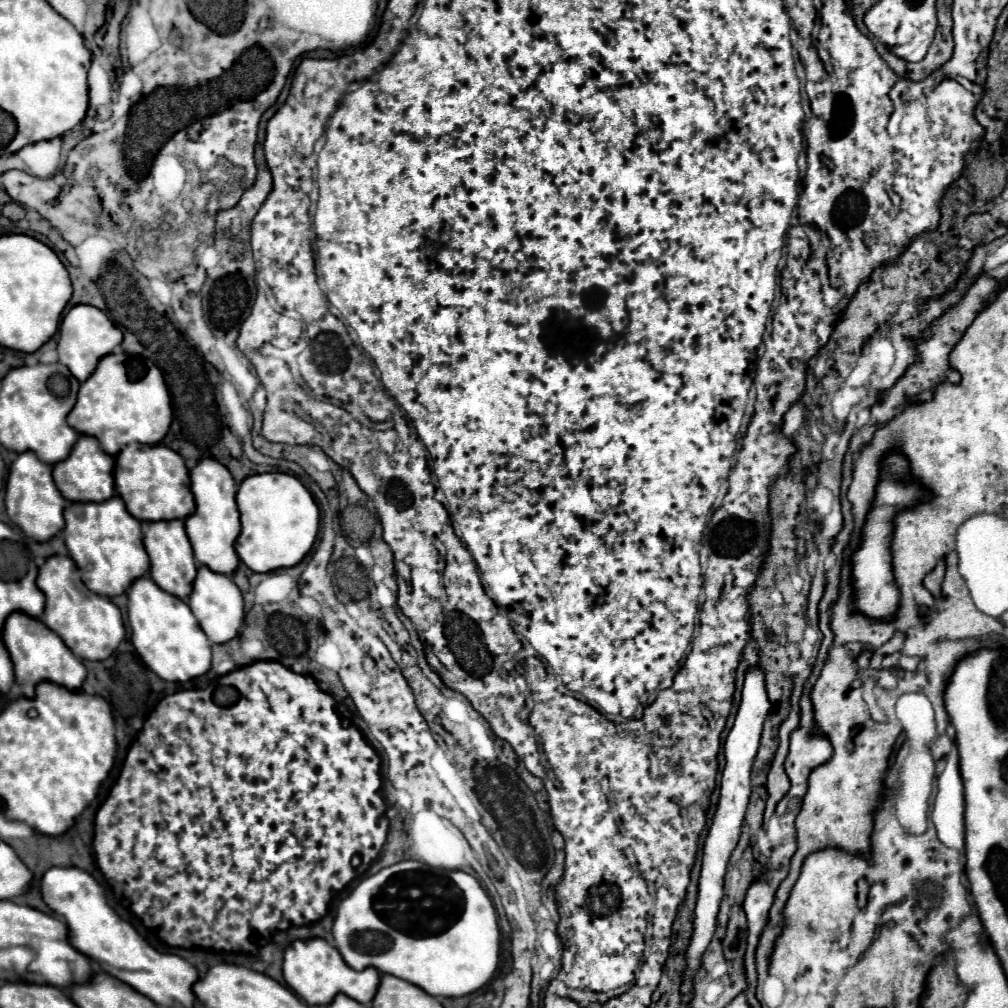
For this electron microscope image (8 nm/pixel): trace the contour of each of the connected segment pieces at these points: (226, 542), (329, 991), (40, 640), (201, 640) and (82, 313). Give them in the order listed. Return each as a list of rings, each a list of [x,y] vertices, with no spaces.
[[[200,458],[198,464],[190,470],[192,492],[196,500],[196,512],[184,520],[190,544],[194,548],[194,556],[200,564],[208,566],[220,574],[232,574],[238,566],[238,556],[234,550],[234,542],[240,534],[240,520],[236,508],[236,484],[232,474],[224,464],[214,458]]]
[[[310,938],[310,940],[296,940],[292,946],[284,950],[284,962],[282,962],[282,974],[286,984],[310,1006],[326,1006],[334,1000],[336,994],[346,994],[354,998],[356,1002],[370,1002],[376,994],[380,972],[376,968],[366,968],[362,972],[352,970],[344,964],[340,952],[330,946],[322,938]]]
[[[12,612],[4,622],[2,640],[10,652],[10,658],[12,658],[16,682],[20,684],[26,698],[34,696],[34,688],[42,680],[60,684],[68,690],[80,690],[80,686],[86,678],[84,664],[80,660],[76,660],[76,656],[60,640],[60,636],[56,636],[46,624],[42,624],[42,628],[40,628],[40,620],[30,618],[22,612]]]
[[[148,576],[134,580],[128,588],[128,622],[138,656],[162,680],[186,682],[210,670],[210,640],[204,636],[192,610],[184,600],[164,592]]]
[[[76,304],[62,318],[60,338],[58,338],[58,356],[60,356],[60,362],[72,372],[72,376],[84,382],[94,372],[98,360],[110,354],[120,342],[122,342],[120,328],[116,328],[102,310],[90,304]]]

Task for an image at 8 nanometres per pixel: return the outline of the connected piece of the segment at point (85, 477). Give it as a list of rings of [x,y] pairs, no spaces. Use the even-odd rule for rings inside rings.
[[[80,436],[74,444],[70,456],[54,464],[54,482],[66,500],[108,500],[114,496],[114,458],[110,458],[98,444],[94,436]]]

